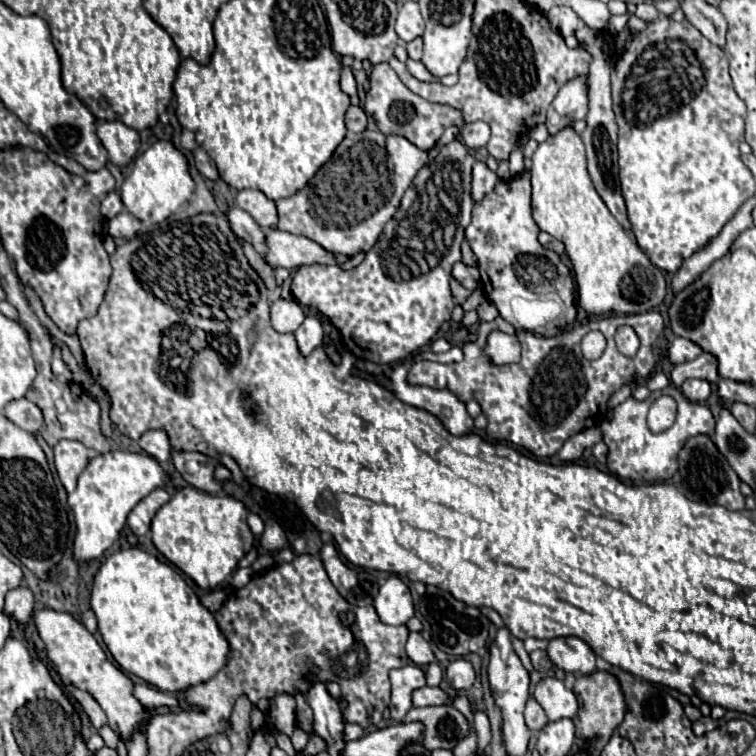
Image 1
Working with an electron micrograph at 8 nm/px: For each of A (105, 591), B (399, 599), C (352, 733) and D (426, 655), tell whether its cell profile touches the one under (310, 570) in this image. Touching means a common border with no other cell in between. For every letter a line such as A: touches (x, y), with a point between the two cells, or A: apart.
A: touches (226, 657)
B: touches (381, 621)
C: touches (356, 723)
D: touches (405, 648)

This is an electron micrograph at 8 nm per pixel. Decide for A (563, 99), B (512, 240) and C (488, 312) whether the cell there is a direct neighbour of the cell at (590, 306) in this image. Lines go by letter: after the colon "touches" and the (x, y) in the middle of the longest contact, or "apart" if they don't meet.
A: touches (560, 130)
B: touches (531, 203)
C: apart

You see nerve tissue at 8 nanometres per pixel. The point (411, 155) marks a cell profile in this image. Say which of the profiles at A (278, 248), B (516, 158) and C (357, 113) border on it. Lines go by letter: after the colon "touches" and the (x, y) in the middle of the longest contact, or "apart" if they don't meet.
A: touches (309, 238)
B: apart
C: touches (356, 132)

